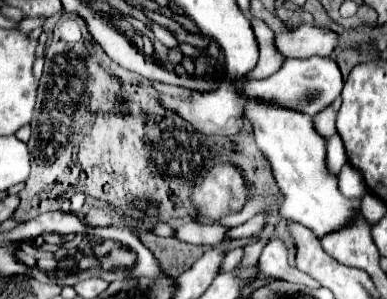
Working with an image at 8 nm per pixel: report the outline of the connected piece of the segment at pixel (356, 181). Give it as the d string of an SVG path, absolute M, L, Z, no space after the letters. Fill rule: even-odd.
M344 165L340 175L340 191L344 197L348 199L362 199L366 195L366 185L362 179L362 173L358 173L358 169L354 169L352 165Z

